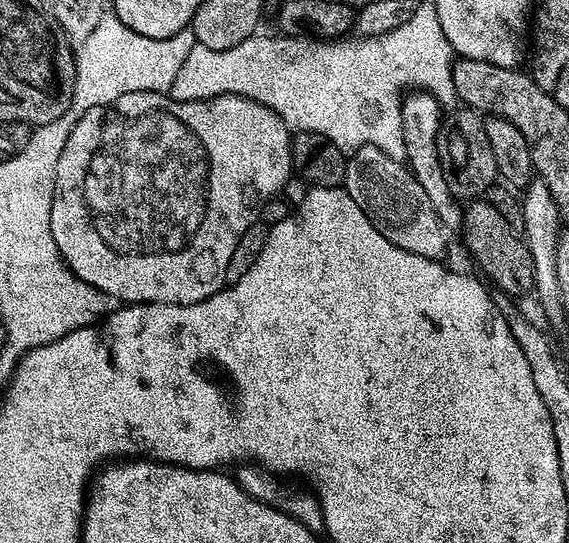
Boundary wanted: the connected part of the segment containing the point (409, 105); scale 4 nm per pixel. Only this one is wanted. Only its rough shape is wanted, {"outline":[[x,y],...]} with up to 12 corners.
{"outline":[[434,94],[402,99],[406,165],[448,231],[464,207],[449,188],[437,148]]}

